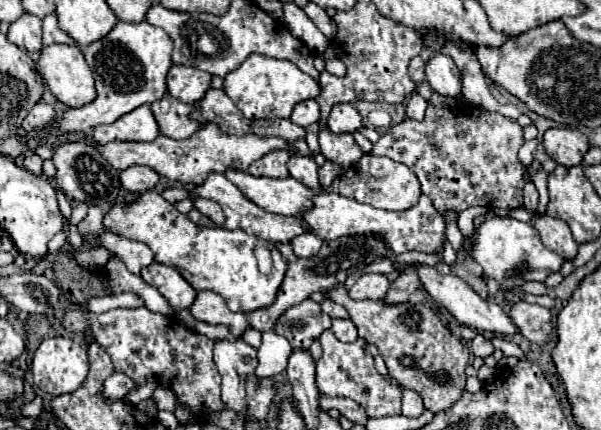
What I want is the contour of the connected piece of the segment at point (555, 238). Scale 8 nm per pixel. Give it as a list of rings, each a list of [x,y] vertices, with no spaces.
[[[541,216],[541,218],[533,220],[533,226],[549,250],[557,252],[565,260],[573,260],[577,256],[579,244],[575,242],[569,226],[563,220],[551,218],[551,216]]]

